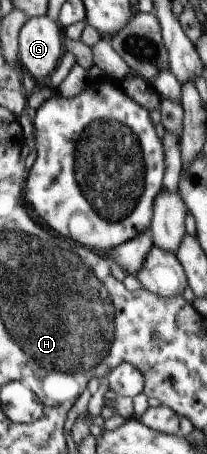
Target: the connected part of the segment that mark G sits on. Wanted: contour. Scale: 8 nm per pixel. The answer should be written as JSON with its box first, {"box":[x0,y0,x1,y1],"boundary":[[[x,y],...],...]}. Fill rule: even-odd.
{"box":[18,16,61,82],"boundary":[[[49,16],[29,17],[18,33],[20,70],[41,82],[56,68],[61,57],[60,28]]]}

